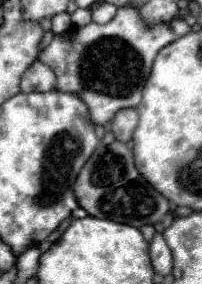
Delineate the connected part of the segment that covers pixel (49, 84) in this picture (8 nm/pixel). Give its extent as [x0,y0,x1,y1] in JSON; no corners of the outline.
[20,61,56,93]

